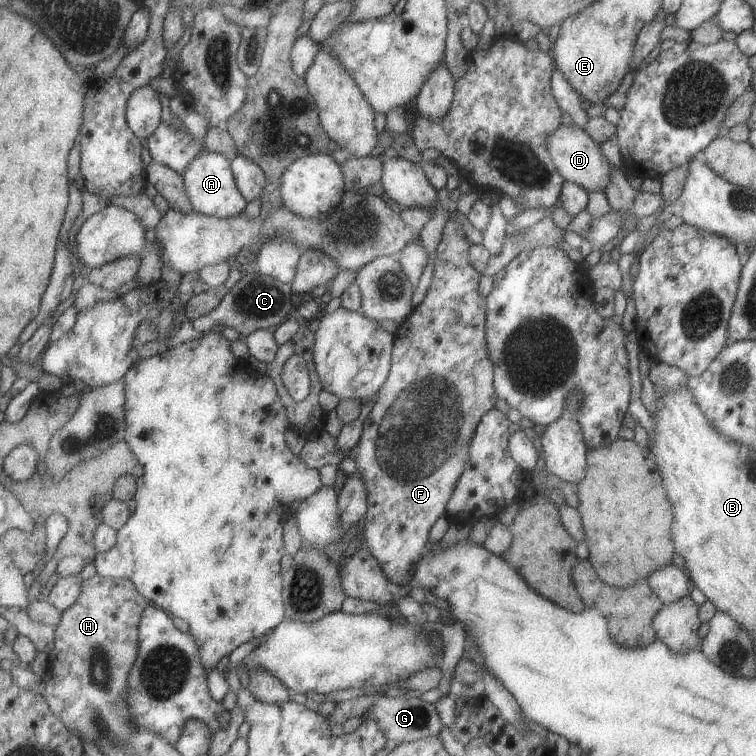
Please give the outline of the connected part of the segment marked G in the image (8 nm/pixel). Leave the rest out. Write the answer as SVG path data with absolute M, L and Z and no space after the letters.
M381 696L367 712L368 718L379 722L383 734L397 743L421 740L427 736L438 736L441 720L433 703L407 698Z

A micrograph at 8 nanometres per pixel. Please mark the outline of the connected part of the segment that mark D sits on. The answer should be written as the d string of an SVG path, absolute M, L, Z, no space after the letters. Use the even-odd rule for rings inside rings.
M560 124L557 130L547 138L547 150L551 156L551 162L555 164L557 172L565 181L581 186L587 192L604 192L612 167L603 156L599 145L589 138L584 129L579 128L576 124L570 126Z

